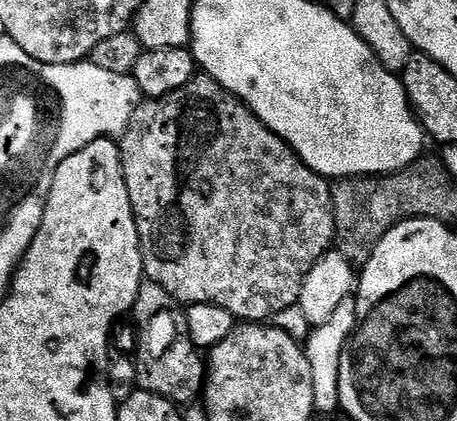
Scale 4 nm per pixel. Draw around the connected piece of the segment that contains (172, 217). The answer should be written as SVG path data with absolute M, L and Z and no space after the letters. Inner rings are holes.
M197 75L190 79L190 83L186 83L186 87L178 87L178 91L170 95L141 100L130 119L130 127L119 138L118 144L126 191L130 195L130 207L138 227L144 276L147 280L158 283L185 307L198 303L226 307L226 311L230 311L230 315L234 315L240 323L268 323L280 311L300 304L302 283L306 283L306 275L310 275L314 263L318 263L318 259L322 259L322 255L333 248L336 240L332 185L319 173L315 173L277 133L266 128L246 102L226 91L212 77Z

